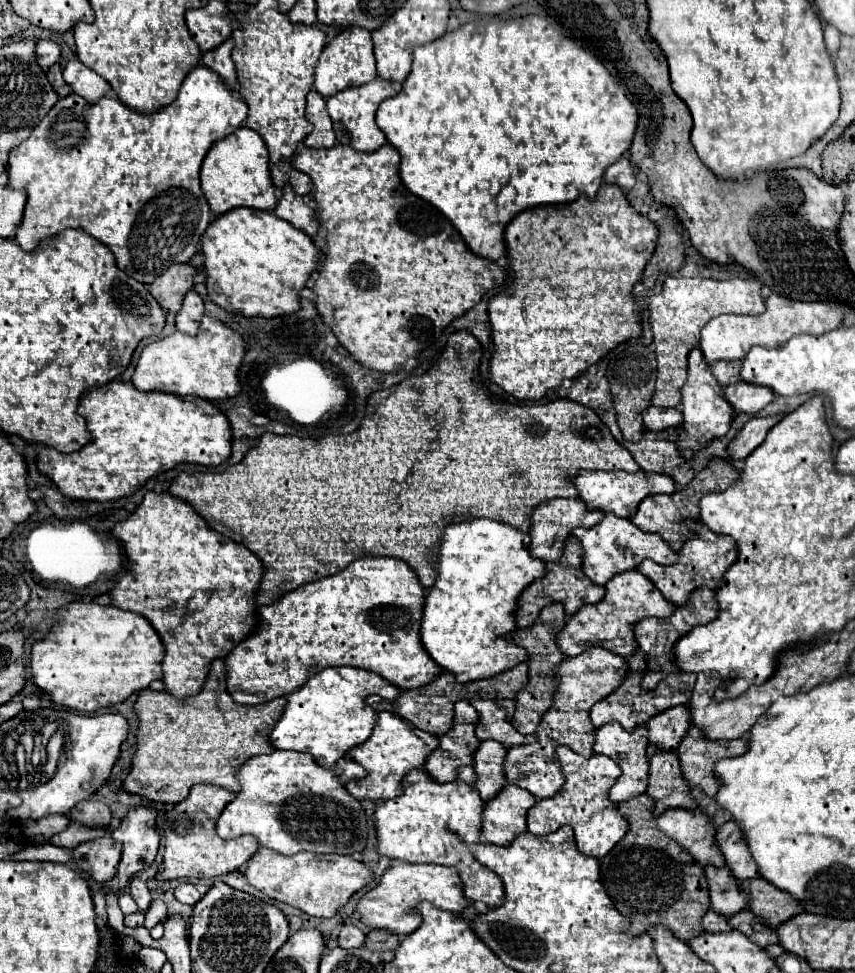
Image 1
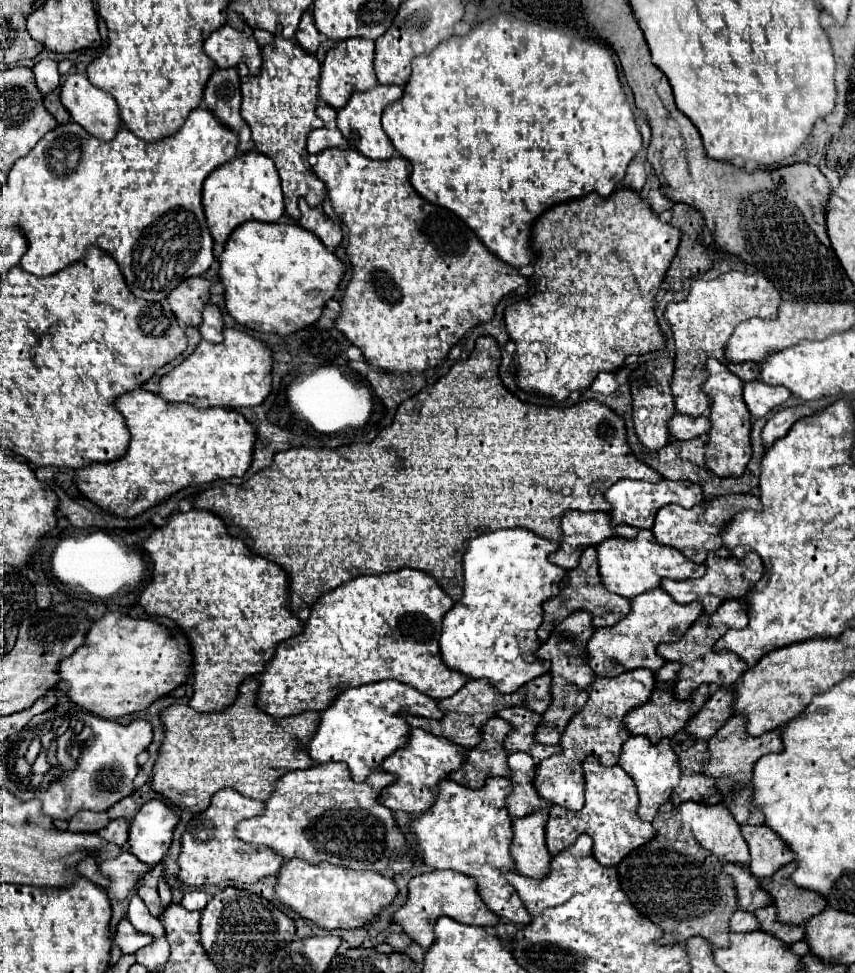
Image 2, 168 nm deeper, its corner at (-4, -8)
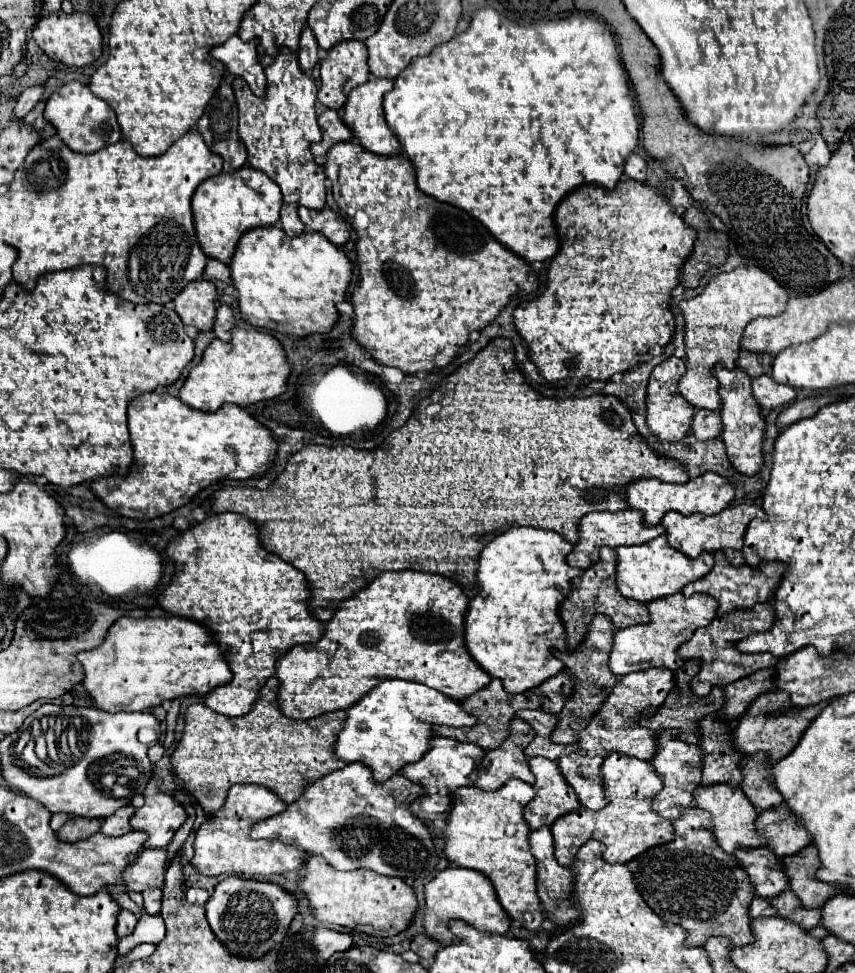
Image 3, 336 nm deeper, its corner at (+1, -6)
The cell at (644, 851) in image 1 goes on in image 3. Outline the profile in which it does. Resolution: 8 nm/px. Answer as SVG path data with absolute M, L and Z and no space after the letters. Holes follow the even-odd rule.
M687 809L673 821L675 839L671 843L653 847L629 861L635 875L635 885L645 903L665 921L687 929L687 945L701 947L713 935L731 937L735 947L753 943L749 923L749 903L755 897L753 883L733 853L721 851L709 827L709 813L701 809Z

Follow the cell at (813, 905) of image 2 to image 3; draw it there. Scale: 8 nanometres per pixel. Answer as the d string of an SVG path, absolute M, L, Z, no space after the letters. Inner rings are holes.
M807 845L799 853L783 859L783 869L791 881L791 891L801 899L801 905L807 909L823 907L827 899L839 893L839 887L815 879L815 871L819 867L817 847Z

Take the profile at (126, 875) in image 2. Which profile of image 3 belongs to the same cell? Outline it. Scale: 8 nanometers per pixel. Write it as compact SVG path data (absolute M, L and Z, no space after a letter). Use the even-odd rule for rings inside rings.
M145 849L125 871L125 885L139 893L145 891L145 887L165 887L167 859L169 855L165 849Z

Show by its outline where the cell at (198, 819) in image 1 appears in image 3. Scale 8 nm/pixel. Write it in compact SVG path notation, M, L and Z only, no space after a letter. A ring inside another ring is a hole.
M233 785L227 795L227 803L213 813L207 823L203 823L197 831L195 839L195 857L191 859L193 867L203 875L239 875L239 877L269 877L273 873L299 871L309 853L301 851L301 847L293 847L281 841L267 839L251 839L251 827L267 817L279 815L285 811L287 803L277 799L273 791L259 785Z

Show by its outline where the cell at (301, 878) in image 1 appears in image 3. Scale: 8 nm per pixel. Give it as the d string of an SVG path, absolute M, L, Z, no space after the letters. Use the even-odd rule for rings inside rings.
M313 855L307 861L305 877L299 881L299 887L307 895L311 911L319 921L375 937L393 937L411 925L417 911L417 897L413 887L403 879L377 875L369 869L337 871L327 867L325 859L319 855Z

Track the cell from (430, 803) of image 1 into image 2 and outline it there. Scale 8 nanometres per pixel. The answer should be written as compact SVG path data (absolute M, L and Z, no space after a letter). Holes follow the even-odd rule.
M490 777L482 785L482 789L466 789L450 779L444 779L438 783L438 795L436 795L430 811L420 813L418 817L412 817L408 825L416 837L416 847L422 851L422 861L430 869L452 869L452 871L472 877L478 885L478 895L482 897L482 901L488 905L490 911L494 911L502 919L526 925L526 923L530 923L530 915L528 915L524 903L520 901L518 893L514 891L514 887L510 883L506 883L506 879L502 877L504 871L514 869L514 863L512 863L512 857L508 851L510 837L512 837L512 817L508 815L508 809L506 809L508 791L510 791L508 777Z

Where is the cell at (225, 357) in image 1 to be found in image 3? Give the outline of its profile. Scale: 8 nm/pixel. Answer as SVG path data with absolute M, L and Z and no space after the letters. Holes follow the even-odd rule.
M235 327L233 329L233 339L229 343L223 343L221 339L215 339L205 349L201 363L195 369L191 369L185 385L181 387L179 399L183 403L187 403L189 407L199 409L199 411L217 411L225 403L235 403L235 405L247 407L247 405L253 405L253 403L259 403L259 401L265 401L265 399L273 399L273 397L285 393L289 375L291 375L291 365L287 363L287 355L283 351L283 345L273 335L257 331L257 329L247 331L247 329Z

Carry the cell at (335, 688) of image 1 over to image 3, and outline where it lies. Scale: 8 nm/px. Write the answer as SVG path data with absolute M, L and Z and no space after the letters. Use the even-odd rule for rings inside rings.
M385 679L379 687L369 691L359 703L347 709L349 717L343 731L337 737L335 753L347 763L363 763L373 769L373 777L381 783L397 775L405 765L415 763L429 751L435 737L433 725L449 727L473 727L477 717L465 713L459 701L449 699L437 689L423 683Z

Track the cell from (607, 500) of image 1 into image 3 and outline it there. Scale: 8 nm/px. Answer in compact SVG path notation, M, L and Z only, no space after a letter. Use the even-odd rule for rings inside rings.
M705 473L701 477L691 479L689 483L681 483L681 485L665 483L659 479L641 479L641 481L635 481L627 487L625 499L627 499L629 507L645 513L647 525L657 525L657 523L661 523L661 519L667 511L679 511L683 515L693 515L693 513L715 515L733 503L735 487L725 477L721 477L717 473Z

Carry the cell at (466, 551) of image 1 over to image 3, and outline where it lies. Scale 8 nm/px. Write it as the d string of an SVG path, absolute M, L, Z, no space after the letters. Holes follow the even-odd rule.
M511 527L485 545L479 557L479 595L471 599L465 617L465 643L473 659L491 675L503 681L509 693L525 693L539 687L545 679L559 675L563 663L553 655L553 649L567 651L567 633L559 617L561 603L569 597L571 581L583 571L567 565L567 555L573 545L555 531L533 527Z

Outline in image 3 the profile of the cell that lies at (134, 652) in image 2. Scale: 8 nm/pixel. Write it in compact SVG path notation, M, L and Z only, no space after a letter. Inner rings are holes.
M121 617L109 629L105 641L93 651L81 651L77 655L85 669L85 691L93 699L95 707L117 713L117 711L147 711L161 705L165 699L173 701L183 695L207 695L217 685L225 685L233 679L233 673L223 659L223 653L215 641L211 629L185 617L163 617L163 619L131 619Z

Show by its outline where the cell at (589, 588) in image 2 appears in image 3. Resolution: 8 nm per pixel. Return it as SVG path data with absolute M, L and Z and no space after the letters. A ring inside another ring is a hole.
M603 547L601 549L601 557L599 563L587 571L583 571L581 577L573 579L571 583L571 595L565 599L565 603L561 605L561 619L565 623L565 631L567 631L567 645L569 649L579 649L581 639L585 639L585 633L589 629L589 623L593 619L593 615L607 615L611 617L611 621L615 623L615 627L629 627L629 625L637 625L637 623L649 623L649 613L647 607L643 603L637 603L633 599L627 599L621 595L621 591L617 591L617 583L613 583L613 575L617 569L617 555L613 555L615 549L611 547Z

